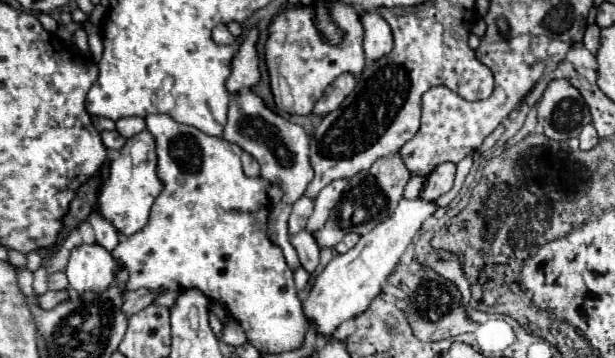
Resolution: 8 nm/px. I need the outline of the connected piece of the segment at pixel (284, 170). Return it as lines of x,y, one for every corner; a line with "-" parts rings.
250,89
240,91
238,95
232,95
230,105
228,105
228,121
224,127
224,139
230,143
240,145
246,153
250,153
254,159
258,159
260,173
264,179
268,179
272,185
280,187
284,191
284,197
273,205
270,210
268,218
268,231
270,239
284,251
286,263
292,271
298,269
300,261
296,255
296,249
290,243
290,236
288,234
288,219
292,211
292,205
298,197
304,195
308,183
314,177
312,165
310,165
310,157
308,157
308,147
310,147
310,137
306,135
306,131
296,125
290,123
288,119
272,113
264,101
254,95

